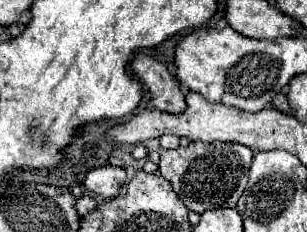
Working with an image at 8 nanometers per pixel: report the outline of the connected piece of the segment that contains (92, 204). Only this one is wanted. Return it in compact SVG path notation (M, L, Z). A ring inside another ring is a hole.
M83 196L80 199L77 199L75 208L79 215L86 216L90 212L93 212L96 209L96 206L98 205L98 202L89 196Z

